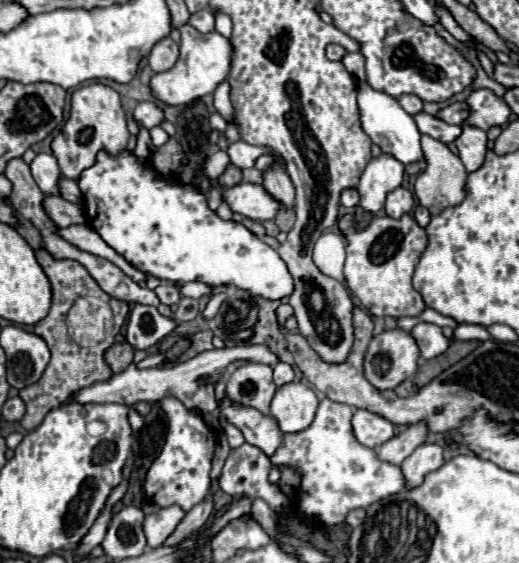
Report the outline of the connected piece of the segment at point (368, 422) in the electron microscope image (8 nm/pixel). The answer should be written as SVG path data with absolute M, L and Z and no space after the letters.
M366 409L354 411L352 429L354 429L354 437L364 447L370 447L370 449L374 449L394 437L394 425L390 421L386 421L384 417L370 413Z

